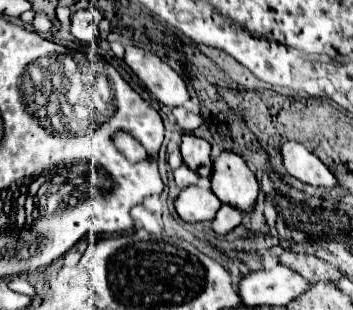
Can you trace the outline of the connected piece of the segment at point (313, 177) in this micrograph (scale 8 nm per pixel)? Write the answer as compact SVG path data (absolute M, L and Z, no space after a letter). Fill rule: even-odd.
M295 140L285 142L281 146L281 154L283 154L283 164L293 178L311 186L323 186L323 188L337 186L335 174L327 170L325 164L315 154L303 148L303 144Z

